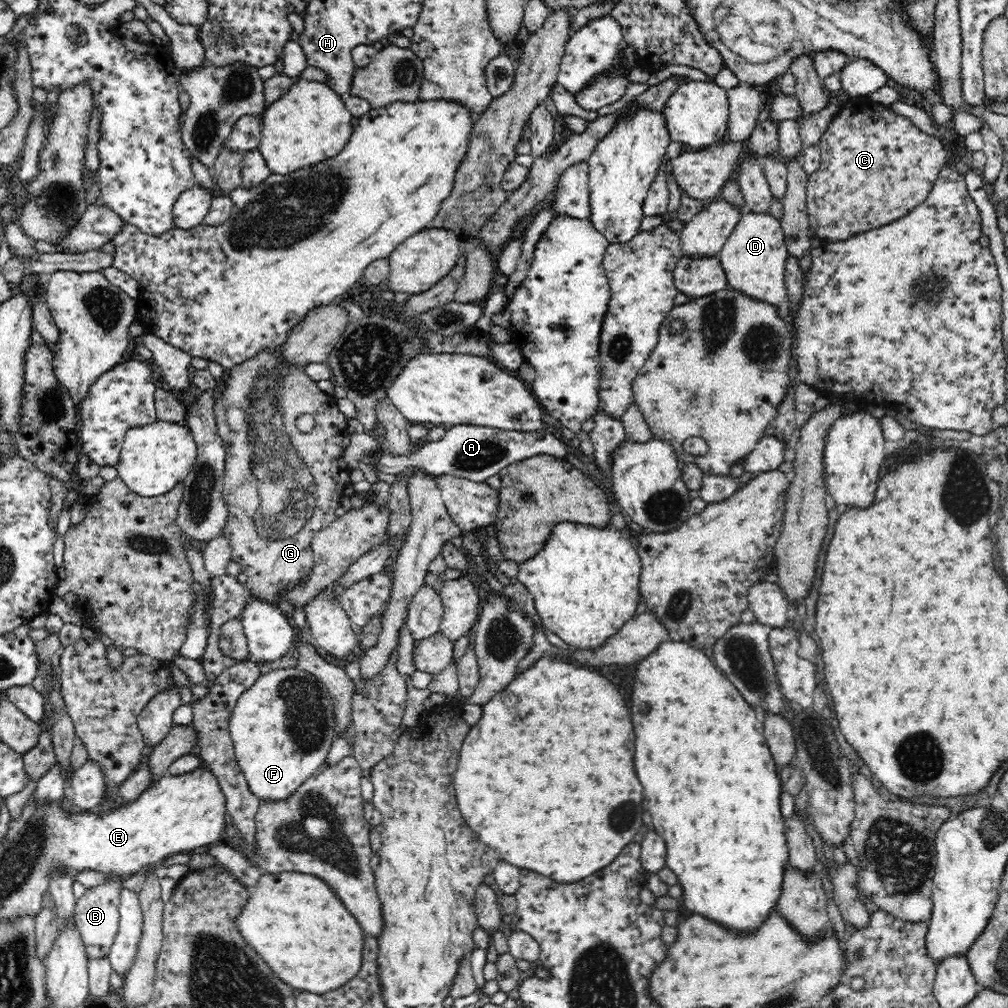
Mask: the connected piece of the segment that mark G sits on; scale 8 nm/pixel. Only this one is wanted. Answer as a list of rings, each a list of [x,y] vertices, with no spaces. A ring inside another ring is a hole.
[[[274,351],[274,353],[261,353],[258,357],[227,370],[223,378],[226,382],[226,390],[216,402],[214,408],[219,436],[222,437],[225,444],[226,459],[224,470],[226,478],[223,478],[223,500],[227,505],[229,515],[222,533],[224,533],[224,536],[230,541],[230,545],[232,545],[232,560],[239,562],[242,572],[248,576],[249,581],[246,587],[248,587],[250,595],[253,598],[262,597],[264,602],[270,602],[274,596],[282,594],[280,590],[286,590],[290,584],[303,582],[310,577],[314,566],[314,549],[312,549],[314,536],[322,528],[326,528],[337,519],[334,512],[341,506],[341,496],[344,495],[344,490],[353,484],[349,480],[351,468],[343,457],[344,441],[348,435],[349,419],[338,409],[334,396],[324,393],[316,387],[315,381],[310,379],[306,374],[305,367],[286,367],[286,365],[282,365],[280,359],[278,359],[277,351]],[[300,414],[314,416],[315,427],[311,432],[301,433],[296,425],[294,425],[296,418]]]

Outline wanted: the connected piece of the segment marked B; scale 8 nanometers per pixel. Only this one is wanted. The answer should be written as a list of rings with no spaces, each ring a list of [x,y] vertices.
[[[110,874],[110,882],[87,889],[75,904],[73,924],[80,935],[88,962],[107,958],[112,950],[114,938],[119,930],[119,890],[123,887],[122,884],[118,876]]]

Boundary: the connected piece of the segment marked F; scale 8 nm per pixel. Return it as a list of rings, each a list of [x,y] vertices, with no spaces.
[[[300,668],[262,674],[246,690],[229,719],[237,764],[250,792],[264,802],[282,802],[317,773],[338,737],[329,694],[319,680]]]

